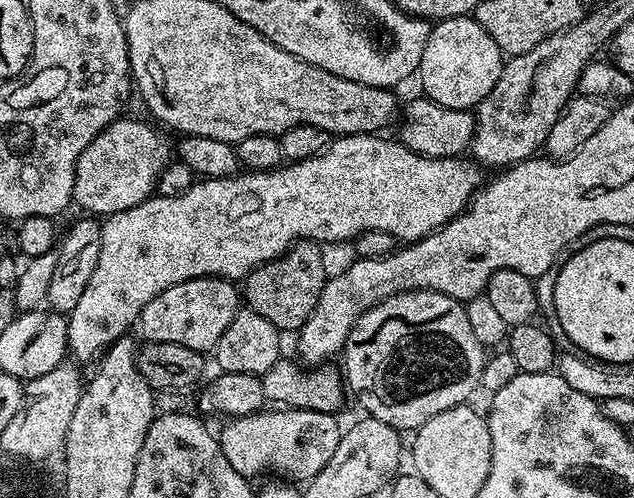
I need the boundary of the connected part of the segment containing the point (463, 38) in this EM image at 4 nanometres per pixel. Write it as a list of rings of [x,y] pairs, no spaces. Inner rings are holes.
[[[473,16],[453,17],[439,21],[431,28],[420,55],[416,81],[422,84],[424,96],[440,103],[440,107],[473,110],[486,98],[488,91],[496,87],[503,64],[504,54],[500,47],[496,47],[496,39],[492,39]]]

